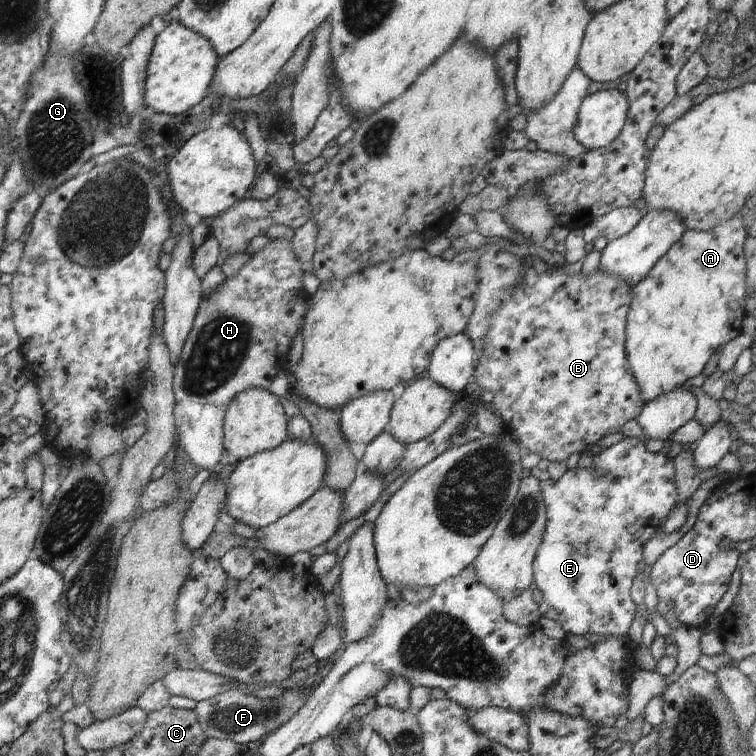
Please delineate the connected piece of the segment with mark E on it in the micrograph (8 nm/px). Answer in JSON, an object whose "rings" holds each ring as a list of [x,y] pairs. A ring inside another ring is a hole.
{"rings":[[[626,437],[623,441],[610,446],[606,450],[593,455],[593,463],[598,468],[599,474],[594,473],[594,469],[583,469],[575,467],[568,469],[558,480],[553,480],[544,476],[540,478],[541,493],[546,505],[546,522],[543,542],[537,548],[535,561],[533,564],[533,577],[538,589],[542,591],[543,598],[539,606],[541,616],[551,618],[554,622],[560,622],[566,633],[584,636],[584,634],[600,634],[613,637],[628,636],[628,628],[636,615],[636,604],[630,597],[630,587],[634,578],[638,574],[638,564],[643,560],[642,550],[644,544],[654,536],[654,534],[663,530],[666,517],[675,507],[678,498],[677,486],[675,483],[675,468],[673,459],[667,458],[662,453],[651,453],[646,450],[644,441],[634,437]]]}

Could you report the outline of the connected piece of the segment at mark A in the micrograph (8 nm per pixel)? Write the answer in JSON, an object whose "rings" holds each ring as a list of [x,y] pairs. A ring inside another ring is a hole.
{"rings":[[[741,215],[720,223],[709,231],[686,230],[683,232],[682,238],[676,241],[676,244],[673,244],[670,250],[650,269],[648,276],[631,288],[631,307],[629,308],[626,319],[625,351],[627,352],[629,371],[632,373],[640,389],[640,396],[643,403],[648,404],[650,401],[657,399],[671,390],[679,389],[686,380],[698,376],[704,370],[704,366],[708,364],[710,356],[714,352],[718,352],[718,348],[724,347],[730,340],[743,333],[742,321],[747,313],[745,307],[747,295],[747,262],[744,252],[747,236],[748,231],[744,221],[741,219]]]}

